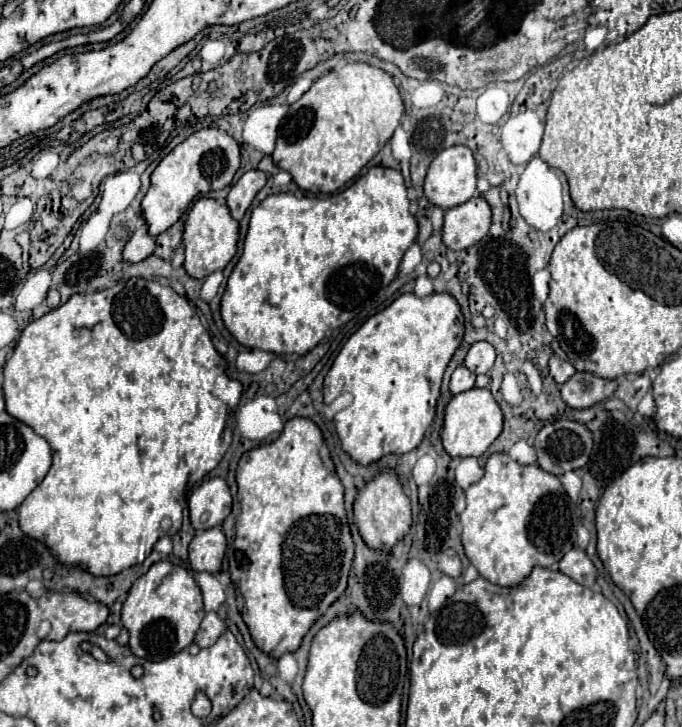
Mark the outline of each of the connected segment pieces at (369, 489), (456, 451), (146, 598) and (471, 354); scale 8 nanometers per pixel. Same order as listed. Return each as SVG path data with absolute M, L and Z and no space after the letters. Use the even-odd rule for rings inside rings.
M386 467L376 473L356 495L354 517L360 527L360 535L372 549L390 551L398 539L402 539L410 529L410 499L404 493L394 469Z
M470 389L458 393L446 405L446 419L442 426L442 444L450 457L480 457L502 433L502 411L494 401L490 389Z
M170 561L154 563L130 589L122 607L122 625L130 633L130 651L148 661L168 659L182 649L190 647L194 635L202 623L202 591L194 577L182 567Z
M480 341L480 343L474 343L474 345L470 347L470 351L468 351L466 359L464 359L464 365L466 365L472 373L480 375L480 373L488 373L488 371L492 369L494 359L496 359L494 347L492 347L490 343L486 343L486 341Z

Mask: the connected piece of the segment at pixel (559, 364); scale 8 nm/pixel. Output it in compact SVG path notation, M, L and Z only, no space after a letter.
M552 357L550 359L550 375L554 377L554 381L558 385L564 385L574 373L576 373L576 369L568 361L562 361L558 357Z

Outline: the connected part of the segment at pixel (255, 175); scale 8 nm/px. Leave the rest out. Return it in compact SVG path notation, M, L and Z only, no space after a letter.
M252 169L252 171L246 171L230 189L228 197L226 197L226 205L232 213L234 219L242 219L244 213L248 211L248 207L252 205L252 199L256 197L256 193L266 185L266 179L268 175L258 171L258 169Z

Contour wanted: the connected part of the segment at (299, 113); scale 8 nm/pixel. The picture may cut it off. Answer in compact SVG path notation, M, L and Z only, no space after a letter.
M346 63L340 69L336 67L322 75L294 105L290 105L290 111L280 125L272 159L280 169L286 169L292 175L298 187L316 195L334 193L352 181L360 169L390 141L394 129L400 125L402 113L404 103L400 91L384 69L368 63Z

